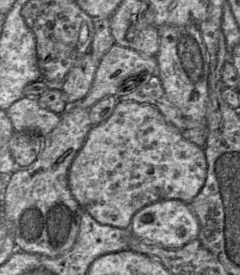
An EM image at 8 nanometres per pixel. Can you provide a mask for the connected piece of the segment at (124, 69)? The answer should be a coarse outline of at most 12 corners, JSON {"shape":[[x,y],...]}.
{"shape":[[114,43],[100,59],[85,97],[90,109],[156,74],[156,57]]}

